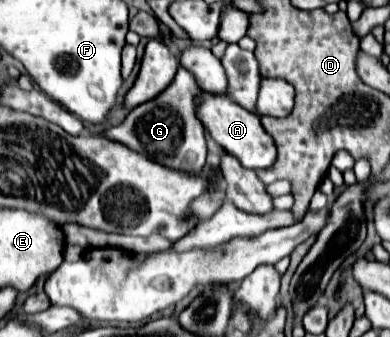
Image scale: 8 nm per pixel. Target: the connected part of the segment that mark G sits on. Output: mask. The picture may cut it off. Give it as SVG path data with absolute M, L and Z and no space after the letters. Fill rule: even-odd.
M178 68L172 84L162 94L134 108L118 126L108 128L104 136L126 144L128 148L136 150L142 156L148 156L158 164L166 164L168 168L182 170L188 174L200 174L206 164L204 126L194 114L196 100L200 94L202 90L198 88L194 76L190 76L186 68Z

